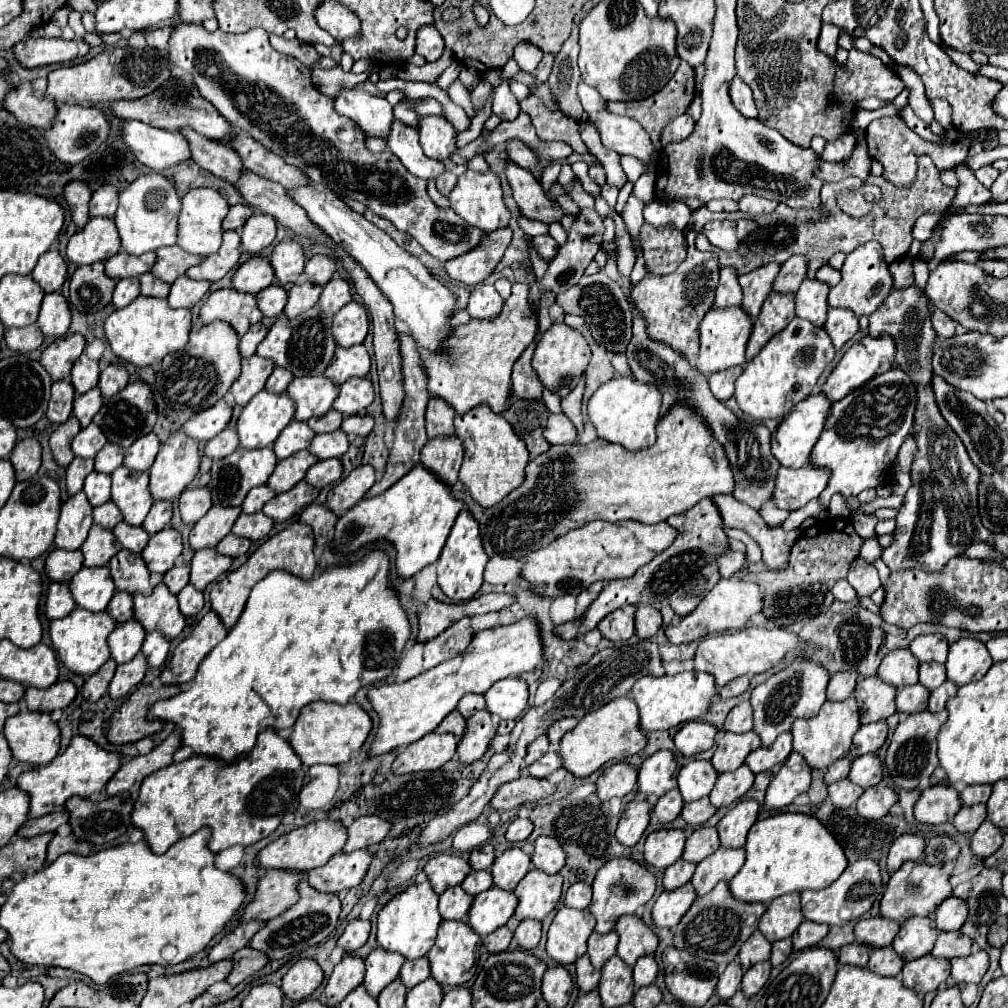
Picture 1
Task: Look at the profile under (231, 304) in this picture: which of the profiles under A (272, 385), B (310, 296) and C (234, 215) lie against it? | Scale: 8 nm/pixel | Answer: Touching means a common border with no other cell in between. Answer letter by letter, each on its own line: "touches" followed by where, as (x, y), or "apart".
A: apart
B: apart
C: apart

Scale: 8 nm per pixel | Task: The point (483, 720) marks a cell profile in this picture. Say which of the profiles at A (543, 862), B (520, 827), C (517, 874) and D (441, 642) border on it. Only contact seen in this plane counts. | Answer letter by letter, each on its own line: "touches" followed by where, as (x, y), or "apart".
A: apart
B: apart
C: apart
D: apart

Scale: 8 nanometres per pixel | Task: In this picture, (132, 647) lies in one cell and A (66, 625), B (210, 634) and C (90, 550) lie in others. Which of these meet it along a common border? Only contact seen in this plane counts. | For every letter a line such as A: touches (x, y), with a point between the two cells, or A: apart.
A: touches (107, 638)
B: apart
C: apart

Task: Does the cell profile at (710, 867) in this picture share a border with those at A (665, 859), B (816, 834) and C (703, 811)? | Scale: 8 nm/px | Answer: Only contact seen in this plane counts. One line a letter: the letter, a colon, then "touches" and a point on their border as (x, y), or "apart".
A: apart
B: touches (741, 866)
C: apart

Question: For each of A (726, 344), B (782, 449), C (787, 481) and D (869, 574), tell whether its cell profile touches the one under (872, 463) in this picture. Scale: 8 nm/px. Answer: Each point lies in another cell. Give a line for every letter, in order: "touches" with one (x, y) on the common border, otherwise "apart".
A: apart
B: touches (820, 433)
C: touches (829, 476)
D: apart

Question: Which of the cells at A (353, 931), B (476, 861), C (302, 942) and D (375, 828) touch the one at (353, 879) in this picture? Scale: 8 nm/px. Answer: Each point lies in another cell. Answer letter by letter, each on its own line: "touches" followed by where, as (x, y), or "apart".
A: apart
B: apart
C: touches (316, 889)
D: touches (354, 851)

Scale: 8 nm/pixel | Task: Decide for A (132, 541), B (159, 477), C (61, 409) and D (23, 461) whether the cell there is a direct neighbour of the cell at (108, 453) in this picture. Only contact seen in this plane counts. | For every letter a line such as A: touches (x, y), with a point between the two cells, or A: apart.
A: apart
B: apart
C: apart
D: apart

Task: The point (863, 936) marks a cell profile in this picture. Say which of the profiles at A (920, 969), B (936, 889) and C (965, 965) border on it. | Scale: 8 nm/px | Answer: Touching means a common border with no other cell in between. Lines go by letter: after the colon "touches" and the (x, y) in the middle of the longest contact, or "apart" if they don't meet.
A: apart
B: touches (889, 919)
C: apart

